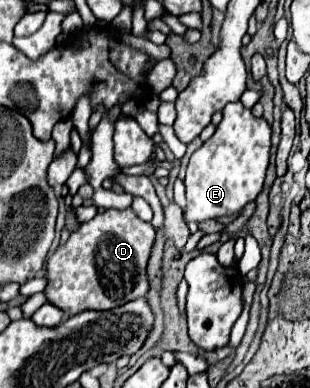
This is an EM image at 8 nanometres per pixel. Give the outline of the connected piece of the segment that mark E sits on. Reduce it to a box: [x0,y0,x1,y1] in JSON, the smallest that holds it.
[185,101,271,223]

